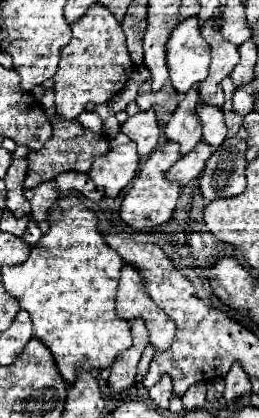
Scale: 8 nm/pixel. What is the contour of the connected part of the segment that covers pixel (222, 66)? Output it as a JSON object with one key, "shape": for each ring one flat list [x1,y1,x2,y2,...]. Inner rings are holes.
{"shape":[[213,19,201,23,201,37,207,41,211,49,211,69,209,69,209,77,199,87,201,91,209,93,209,97,213,99,213,93,221,91,221,81,239,63,239,51,235,45,231,45,221,37,221,33,215,29]]}

